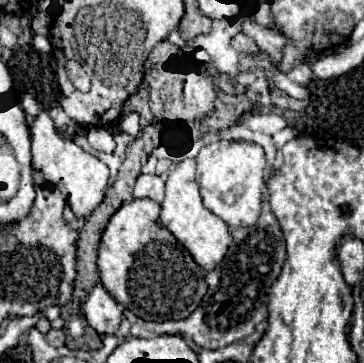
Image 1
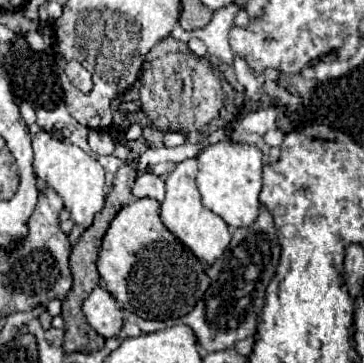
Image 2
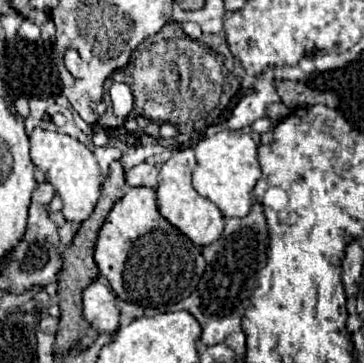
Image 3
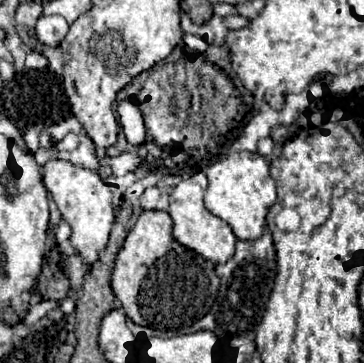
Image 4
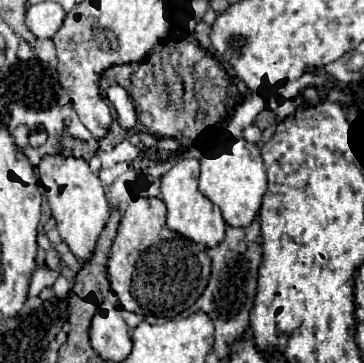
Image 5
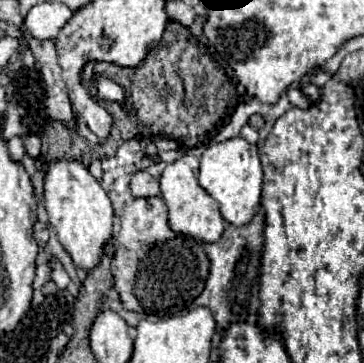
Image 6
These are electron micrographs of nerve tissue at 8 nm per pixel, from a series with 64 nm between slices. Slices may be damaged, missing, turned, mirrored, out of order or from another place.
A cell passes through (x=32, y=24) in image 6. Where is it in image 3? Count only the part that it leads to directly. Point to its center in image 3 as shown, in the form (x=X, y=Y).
(x=44, y=1)

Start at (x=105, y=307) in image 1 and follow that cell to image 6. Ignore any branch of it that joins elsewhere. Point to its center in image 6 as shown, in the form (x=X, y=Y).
(x=112, y=343)

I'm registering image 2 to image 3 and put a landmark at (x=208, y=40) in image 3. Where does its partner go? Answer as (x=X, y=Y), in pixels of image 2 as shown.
(x=211, y=51)

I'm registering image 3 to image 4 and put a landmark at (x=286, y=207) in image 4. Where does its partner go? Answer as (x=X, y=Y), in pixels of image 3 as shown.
(x=274, y=185)

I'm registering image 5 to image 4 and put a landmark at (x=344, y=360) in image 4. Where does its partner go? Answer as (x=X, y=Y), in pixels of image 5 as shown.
(x=335, y=349)

